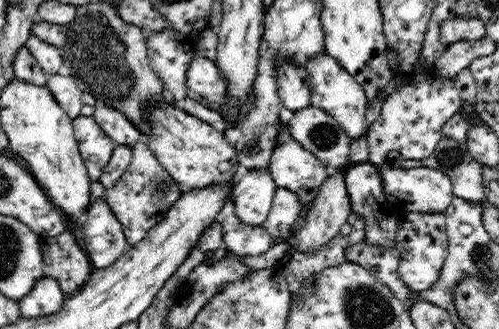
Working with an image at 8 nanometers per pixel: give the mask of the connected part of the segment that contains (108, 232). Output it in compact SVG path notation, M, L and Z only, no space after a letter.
M97 199L89 205L83 219L85 253L94 269L109 267L131 245L127 243L121 222L114 216L109 204Z

